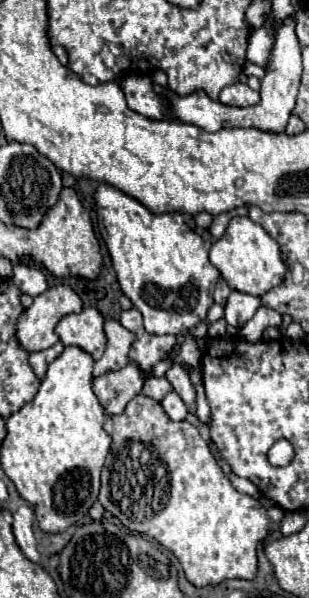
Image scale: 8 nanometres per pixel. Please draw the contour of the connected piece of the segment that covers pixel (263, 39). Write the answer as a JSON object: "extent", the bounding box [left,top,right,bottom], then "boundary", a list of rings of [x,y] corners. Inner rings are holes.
{"extent":[247,25,273,69],"boundary":[[[263,25],[255,29],[249,39],[247,59],[265,69],[265,65],[269,65],[269,49],[273,49],[273,25]]]}

